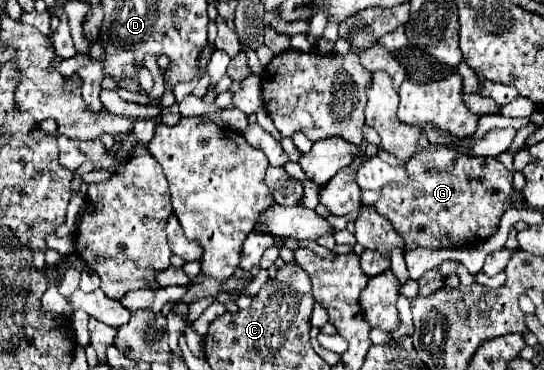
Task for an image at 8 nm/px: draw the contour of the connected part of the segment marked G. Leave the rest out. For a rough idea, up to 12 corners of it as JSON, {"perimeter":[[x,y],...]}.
{"perimeter":[[429,146],[373,204],[415,248],[481,244],[523,200],[497,158]]}

